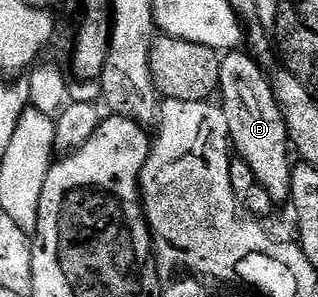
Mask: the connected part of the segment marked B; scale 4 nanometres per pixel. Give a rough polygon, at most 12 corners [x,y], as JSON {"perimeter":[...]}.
{"perimeter":[[251,53],[220,59],[230,146],[273,203],[292,196],[288,129]]}

